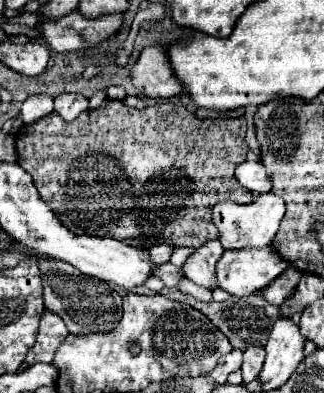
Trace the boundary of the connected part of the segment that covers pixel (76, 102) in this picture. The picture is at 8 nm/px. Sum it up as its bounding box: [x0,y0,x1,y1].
[53,95,89,121]

